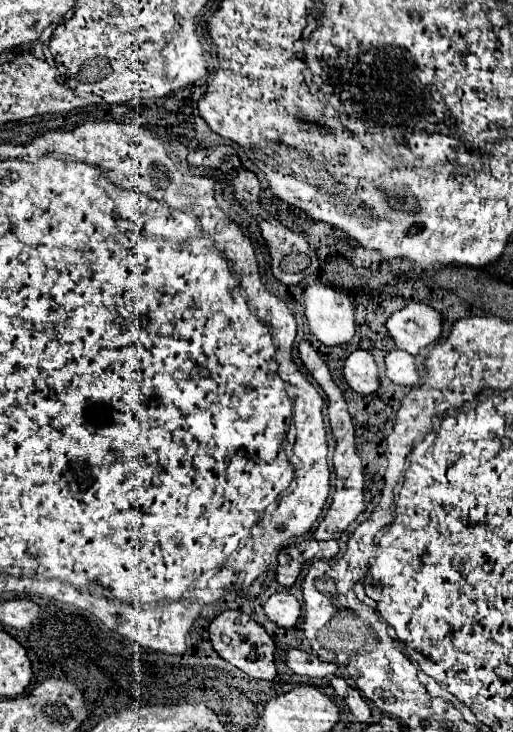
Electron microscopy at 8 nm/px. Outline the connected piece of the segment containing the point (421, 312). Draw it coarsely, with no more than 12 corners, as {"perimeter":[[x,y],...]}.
{"perimeter":[[409,304],[385,328],[397,348],[417,356],[441,336],[441,314]]}

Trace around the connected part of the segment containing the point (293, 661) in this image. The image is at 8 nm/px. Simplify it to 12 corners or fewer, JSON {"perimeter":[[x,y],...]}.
{"perimeter":[[287,650],[285,664],[301,676],[323,678],[337,666],[303,650]]}

